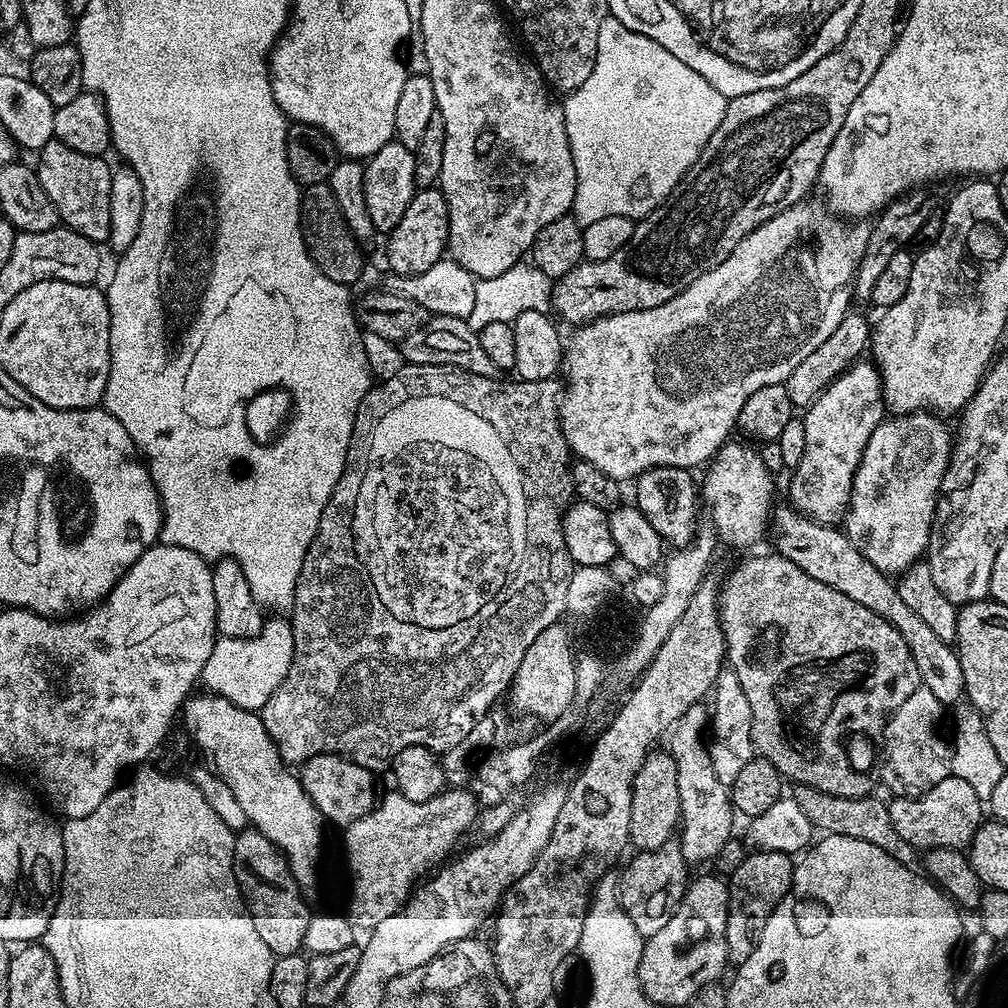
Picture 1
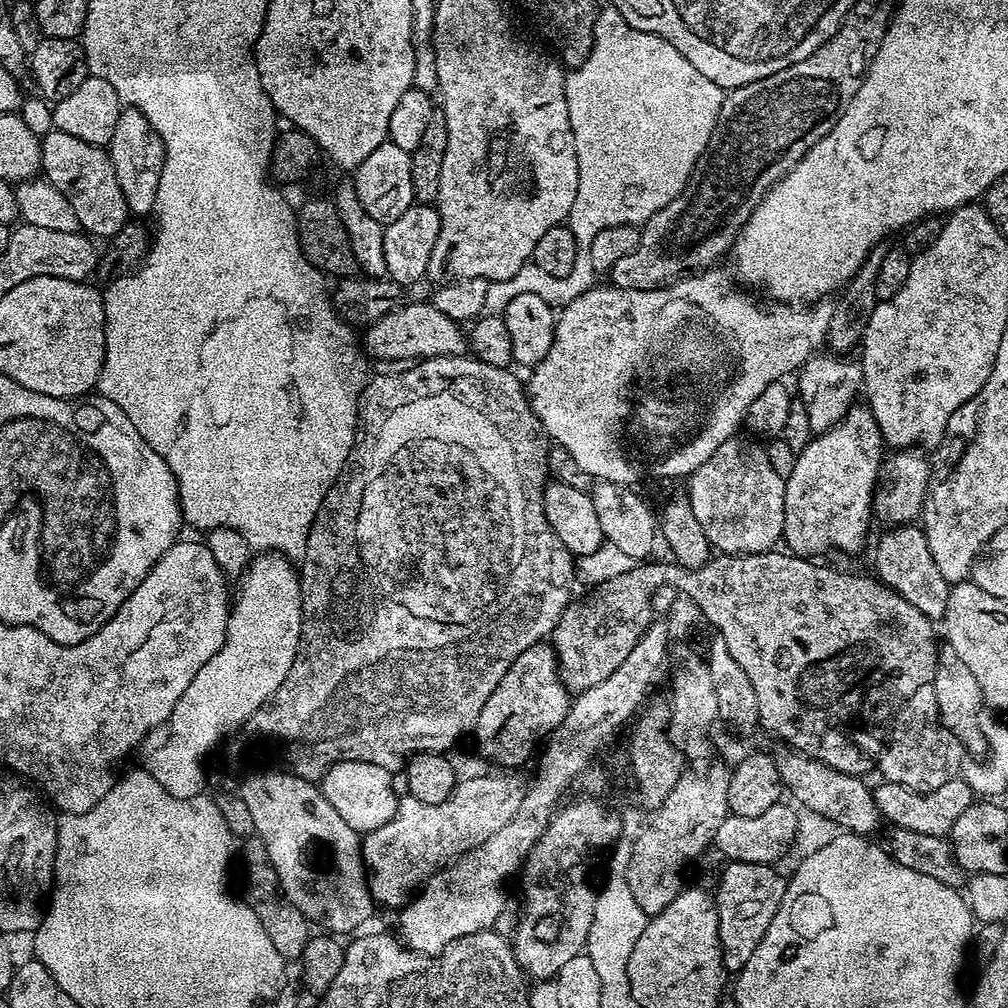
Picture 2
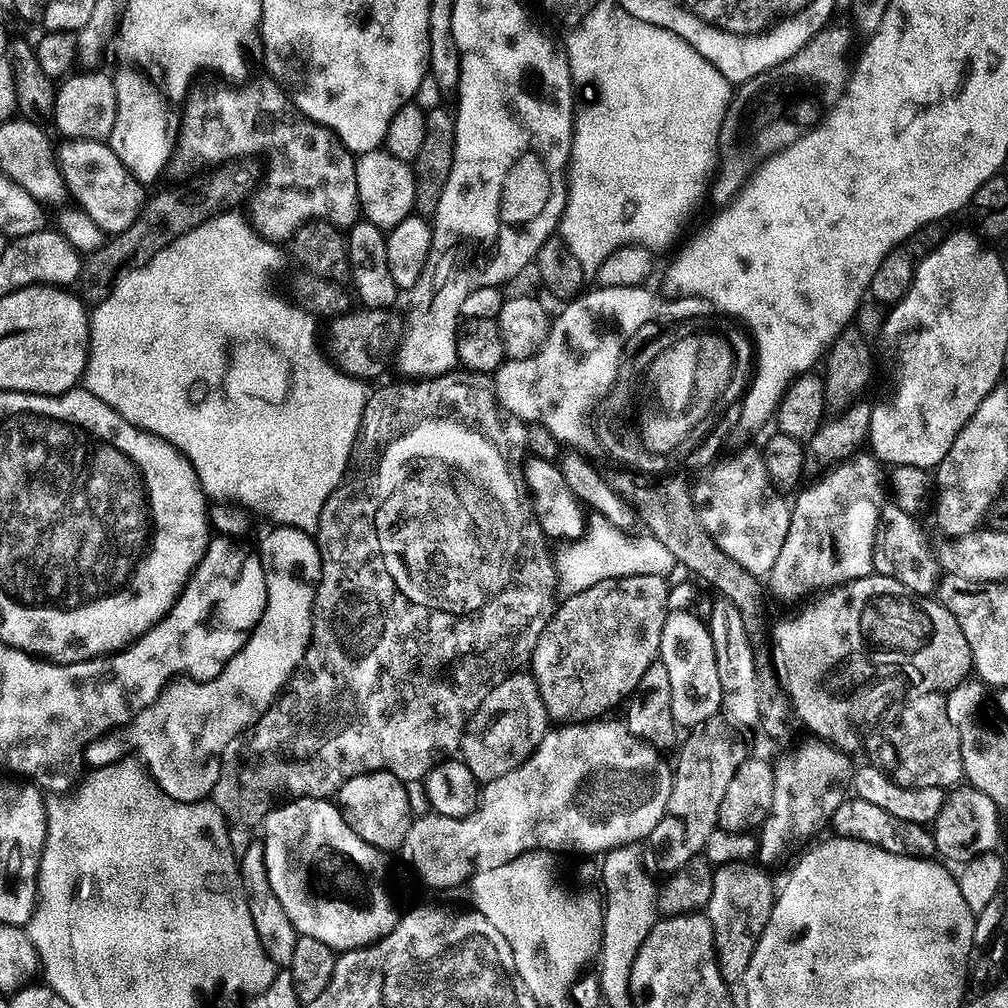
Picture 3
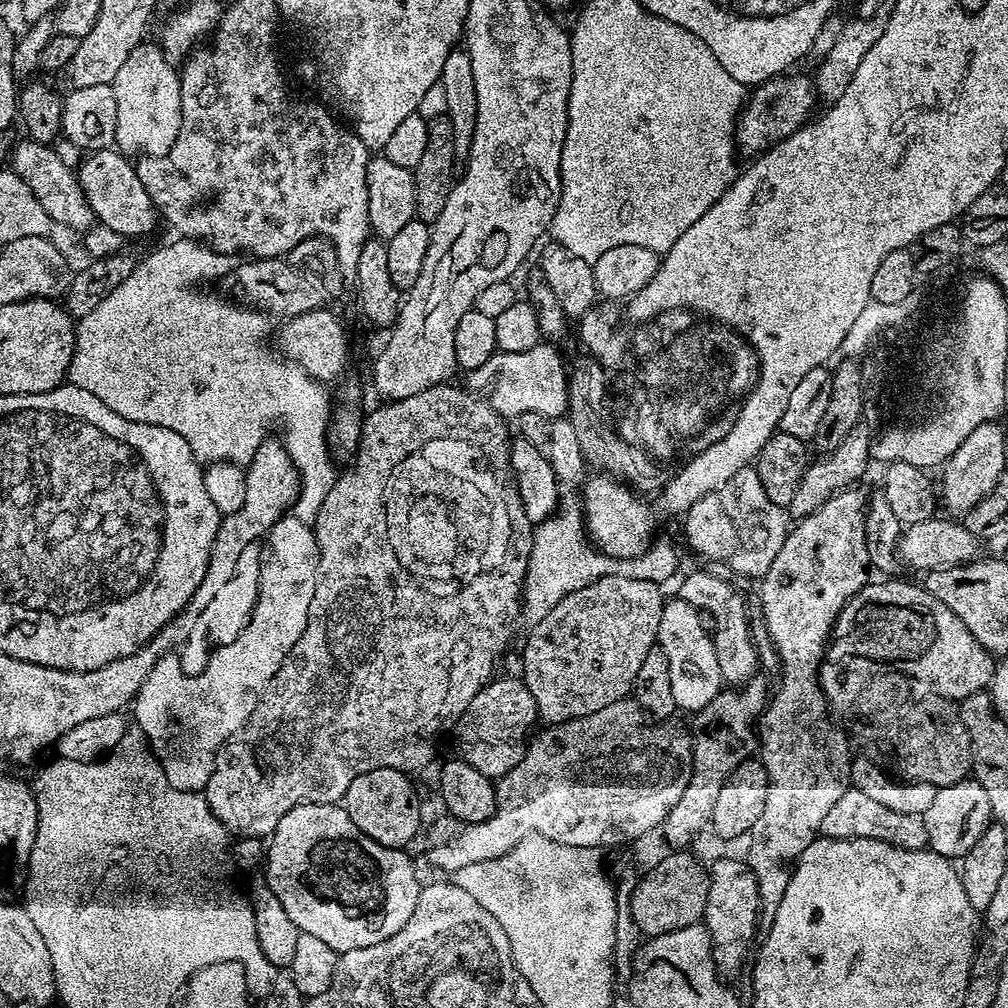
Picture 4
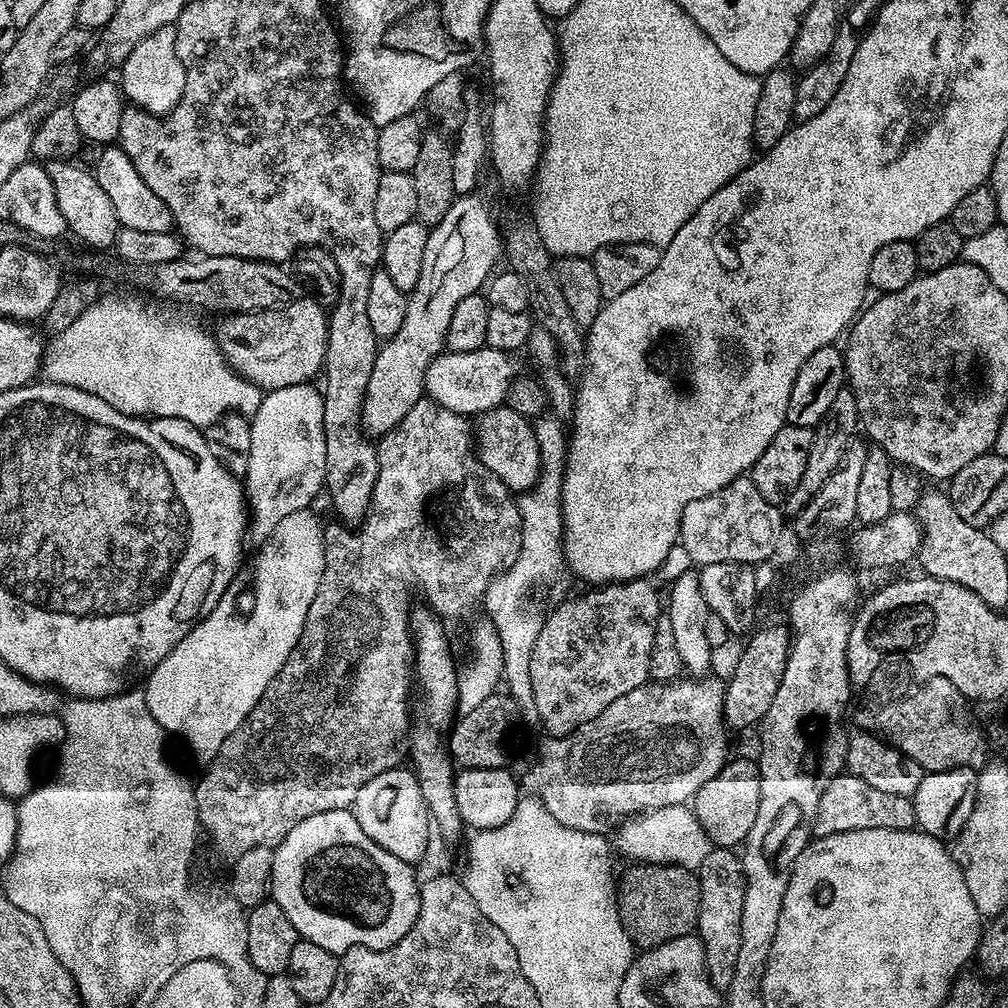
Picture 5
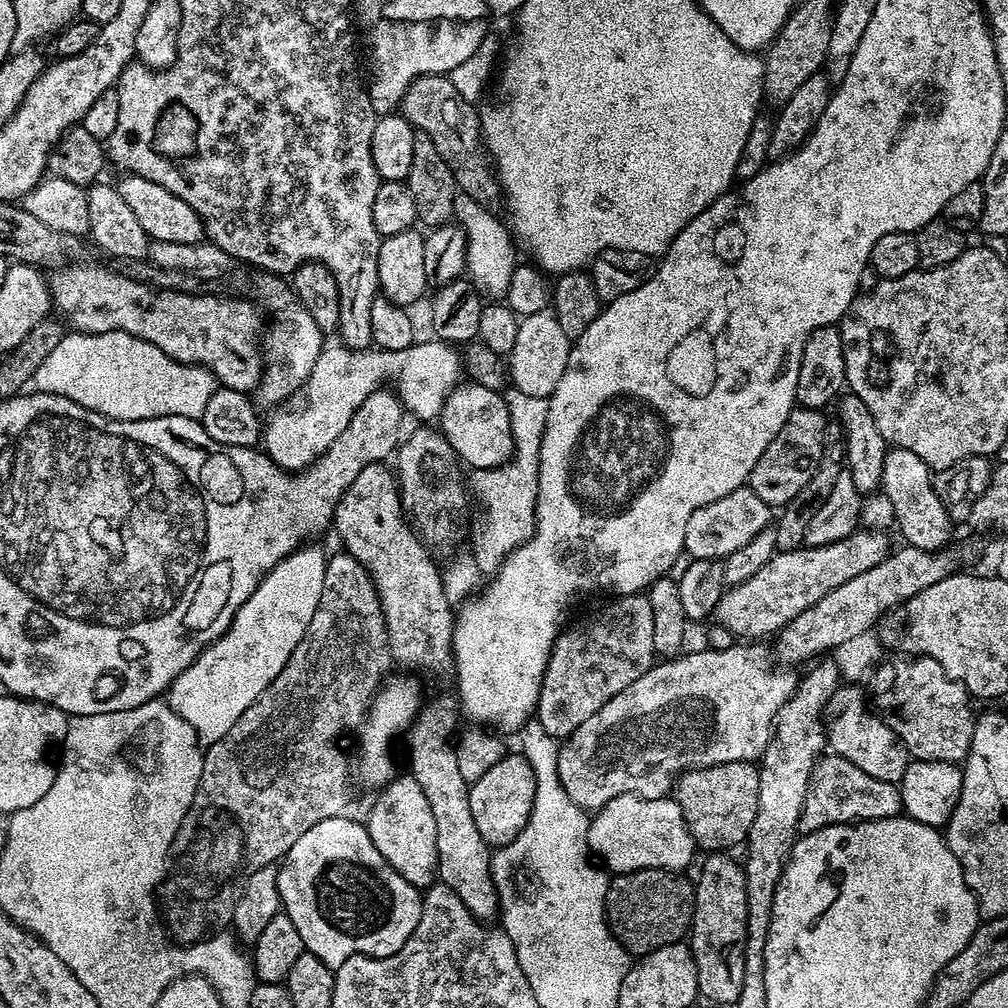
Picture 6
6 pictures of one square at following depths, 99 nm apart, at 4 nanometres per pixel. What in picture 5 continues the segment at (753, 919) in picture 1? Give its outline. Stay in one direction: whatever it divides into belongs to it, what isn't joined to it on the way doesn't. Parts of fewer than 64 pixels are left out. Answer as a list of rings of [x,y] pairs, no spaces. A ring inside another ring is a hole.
[[[713,847],[703,859],[698,875],[701,906],[695,931],[704,947],[708,977],[714,987],[726,990],[734,978],[738,942],[742,942],[742,898],[744,897],[744,861],[731,848]]]

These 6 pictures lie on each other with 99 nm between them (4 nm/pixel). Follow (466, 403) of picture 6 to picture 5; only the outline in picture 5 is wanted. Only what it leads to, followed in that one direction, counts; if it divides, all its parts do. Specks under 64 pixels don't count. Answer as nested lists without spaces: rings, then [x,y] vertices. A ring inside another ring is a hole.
[[[505,406],[481,412],[474,424],[474,447],[480,461],[513,494],[530,491],[540,478],[540,451],[533,421]]]

